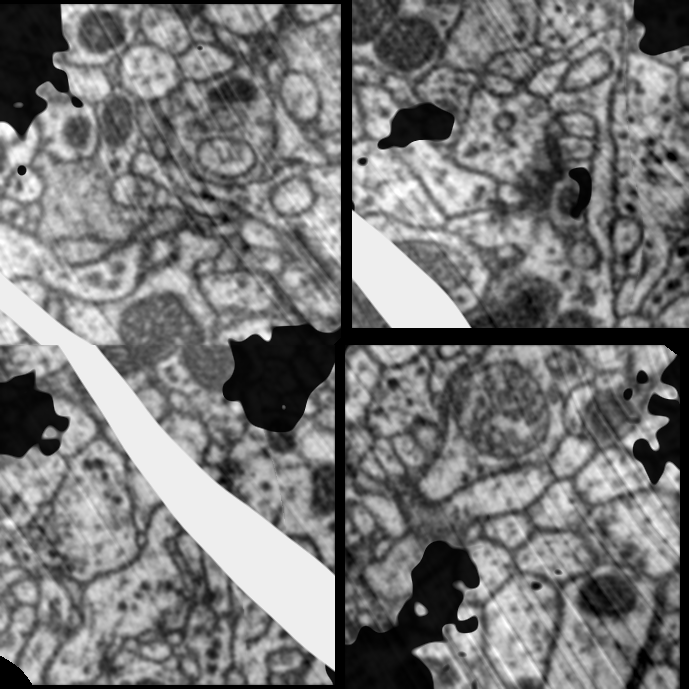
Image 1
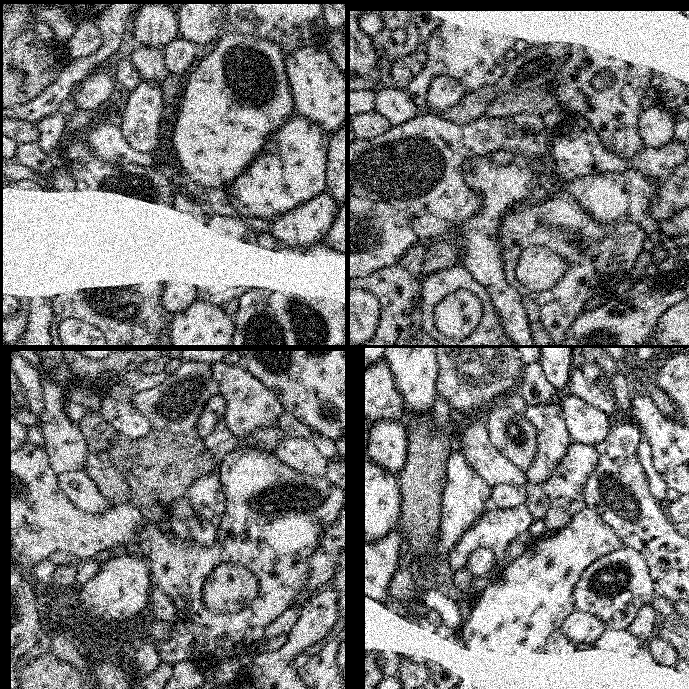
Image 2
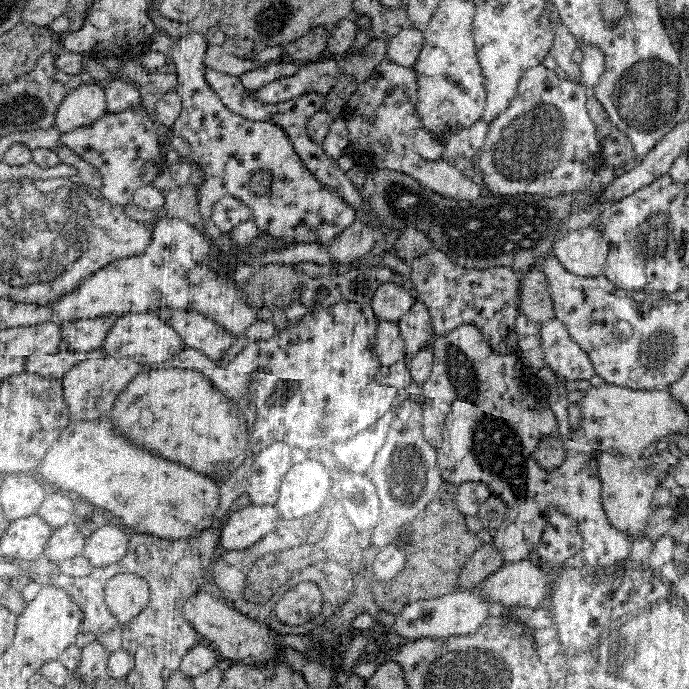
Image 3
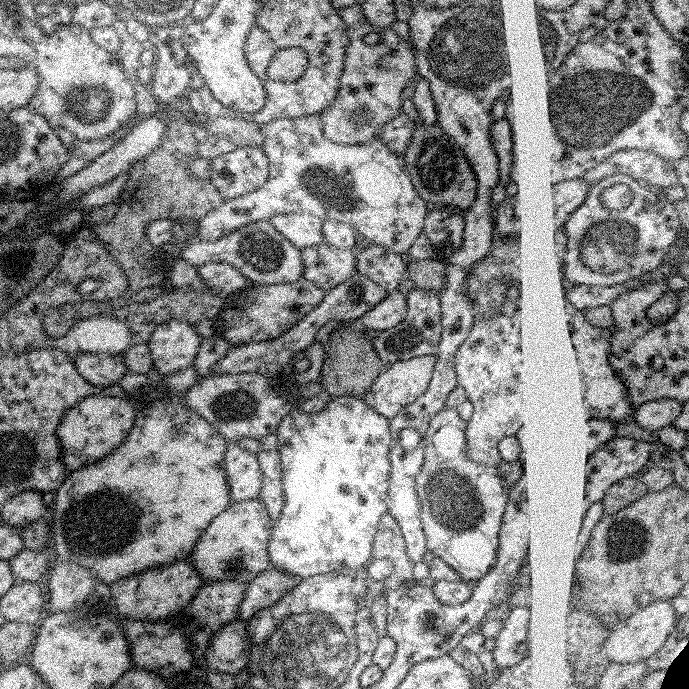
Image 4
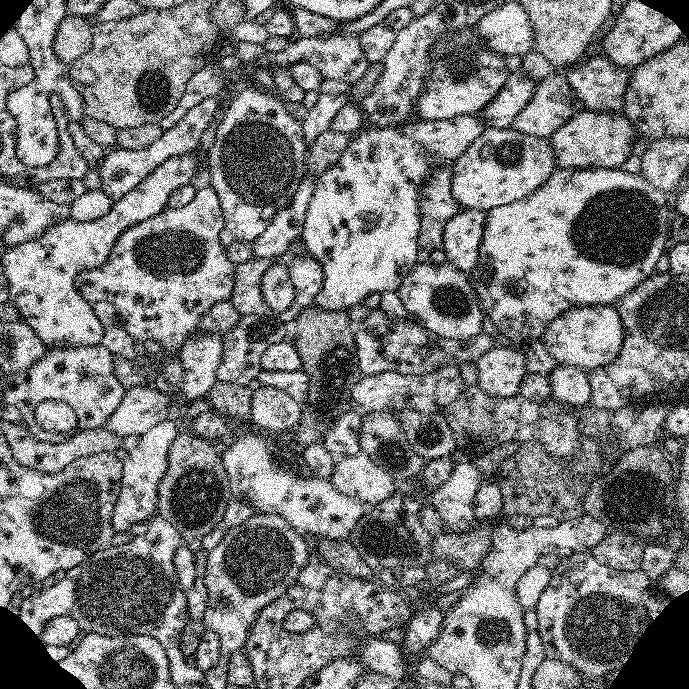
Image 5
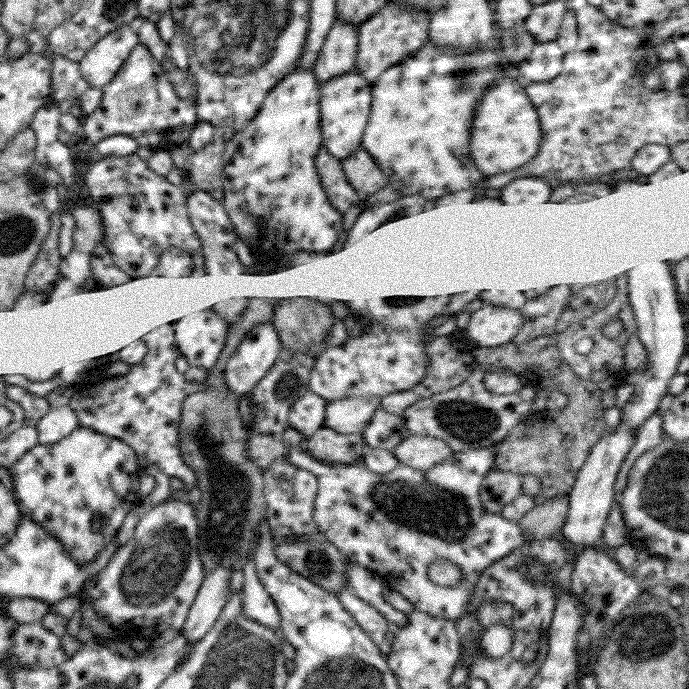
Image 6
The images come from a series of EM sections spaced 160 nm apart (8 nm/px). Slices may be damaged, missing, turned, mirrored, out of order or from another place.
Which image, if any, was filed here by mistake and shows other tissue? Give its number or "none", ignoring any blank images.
none

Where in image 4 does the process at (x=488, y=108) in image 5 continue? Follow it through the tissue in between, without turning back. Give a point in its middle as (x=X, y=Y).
(x=230, y=653)

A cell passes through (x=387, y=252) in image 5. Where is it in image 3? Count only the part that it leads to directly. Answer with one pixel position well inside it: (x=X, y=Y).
(x=180, y=268)

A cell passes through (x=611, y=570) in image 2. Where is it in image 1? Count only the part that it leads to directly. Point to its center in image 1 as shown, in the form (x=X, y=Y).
(x=215, y=359)

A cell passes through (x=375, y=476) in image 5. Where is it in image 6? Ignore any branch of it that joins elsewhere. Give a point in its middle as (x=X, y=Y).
(x=420, y=453)

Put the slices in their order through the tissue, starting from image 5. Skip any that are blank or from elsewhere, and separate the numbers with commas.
5, 4, 6, 3, 1, 2

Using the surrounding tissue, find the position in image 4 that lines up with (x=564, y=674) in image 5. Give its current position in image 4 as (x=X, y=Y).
(x=21, y=86)

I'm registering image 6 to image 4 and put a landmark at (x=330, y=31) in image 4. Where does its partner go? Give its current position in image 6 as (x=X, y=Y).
(x=478, y=669)

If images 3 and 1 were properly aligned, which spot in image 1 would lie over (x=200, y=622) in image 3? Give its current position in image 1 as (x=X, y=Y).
(x=307, y=113)

